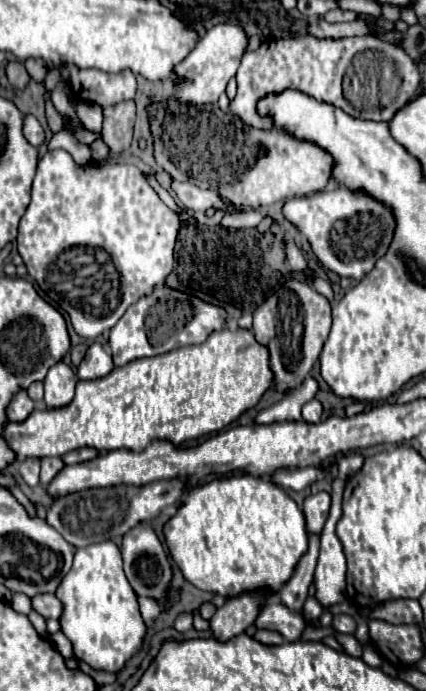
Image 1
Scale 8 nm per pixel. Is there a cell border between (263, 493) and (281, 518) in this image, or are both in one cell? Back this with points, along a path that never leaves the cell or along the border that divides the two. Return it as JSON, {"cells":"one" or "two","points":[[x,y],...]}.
{"cells":"one","points":[[268,498],[273,518]]}

